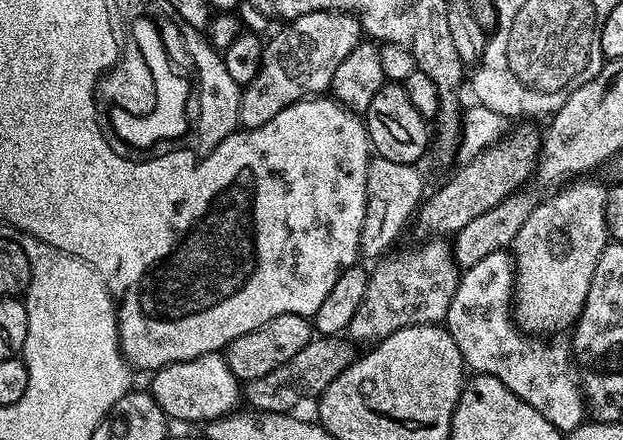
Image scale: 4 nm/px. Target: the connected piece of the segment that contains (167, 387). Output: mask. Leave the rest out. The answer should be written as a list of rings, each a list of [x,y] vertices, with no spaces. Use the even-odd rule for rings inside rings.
[[[221,352],[209,353],[196,359],[165,365],[157,370],[148,385],[148,392],[160,403],[167,418],[178,421],[199,421],[205,423],[212,419],[227,417],[240,405],[240,382],[228,367]]]

